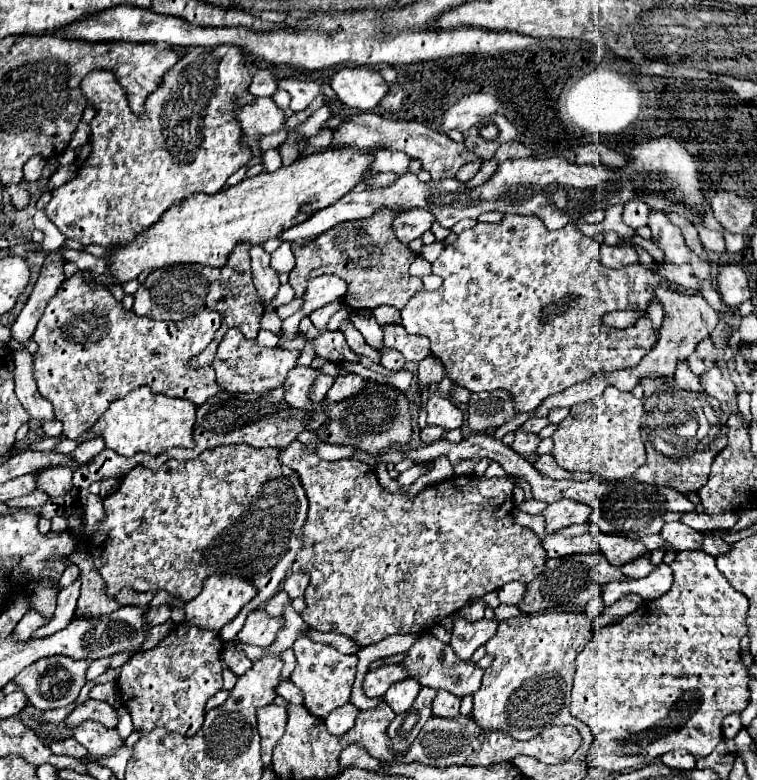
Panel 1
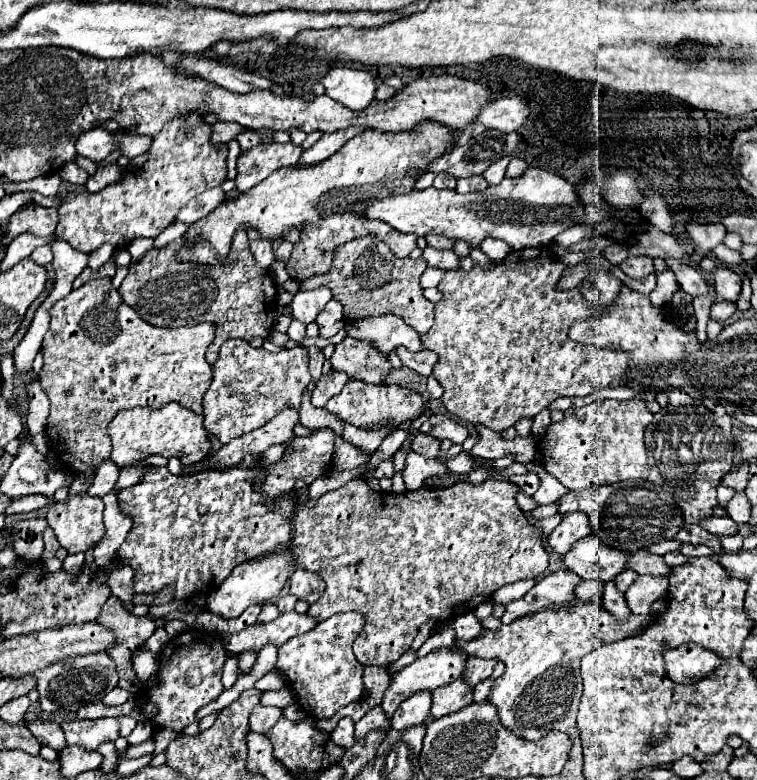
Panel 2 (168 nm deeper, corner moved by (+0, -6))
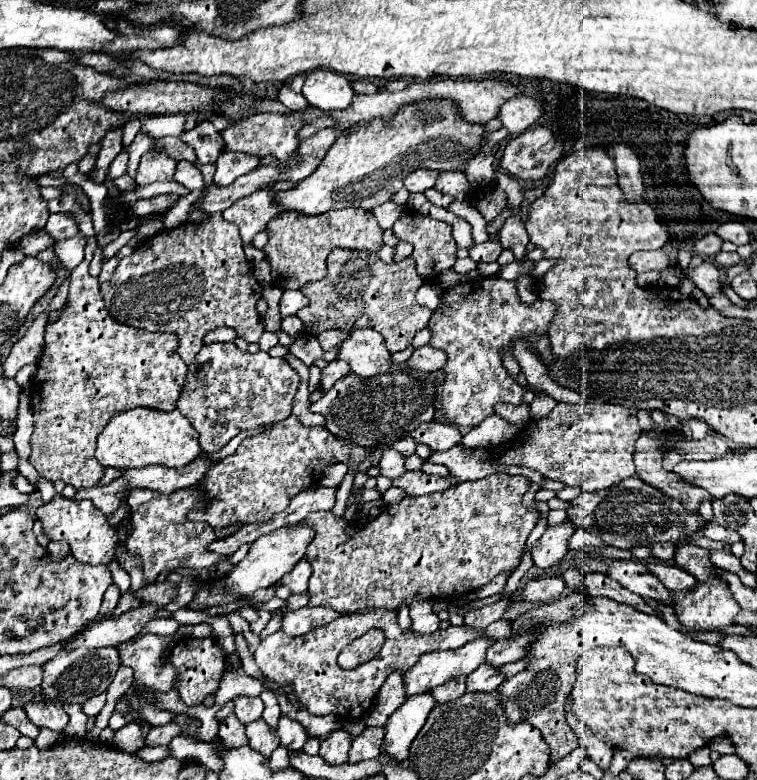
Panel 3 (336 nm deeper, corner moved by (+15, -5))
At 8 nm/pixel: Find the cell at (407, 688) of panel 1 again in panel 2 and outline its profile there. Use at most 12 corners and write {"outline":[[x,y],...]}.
{"outline":[[419,691],[399,705],[391,727],[427,723],[431,693]]}

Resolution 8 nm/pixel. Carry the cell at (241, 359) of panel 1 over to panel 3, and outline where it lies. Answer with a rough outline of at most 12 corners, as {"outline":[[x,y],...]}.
{"outline":[[212,342],[176,408],[214,454],[288,418],[284,358]]}

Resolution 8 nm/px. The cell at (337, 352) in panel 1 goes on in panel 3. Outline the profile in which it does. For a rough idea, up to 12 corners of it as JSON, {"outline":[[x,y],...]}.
{"outline":[[360,328],[338,348],[350,372],[370,378],[392,360],[374,328]]}

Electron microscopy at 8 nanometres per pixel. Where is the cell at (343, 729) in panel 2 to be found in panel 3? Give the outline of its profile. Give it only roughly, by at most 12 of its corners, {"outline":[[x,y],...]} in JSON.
{"outline":[[334,730],[320,742],[320,756],[328,764],[344,764],[352,738]]}

